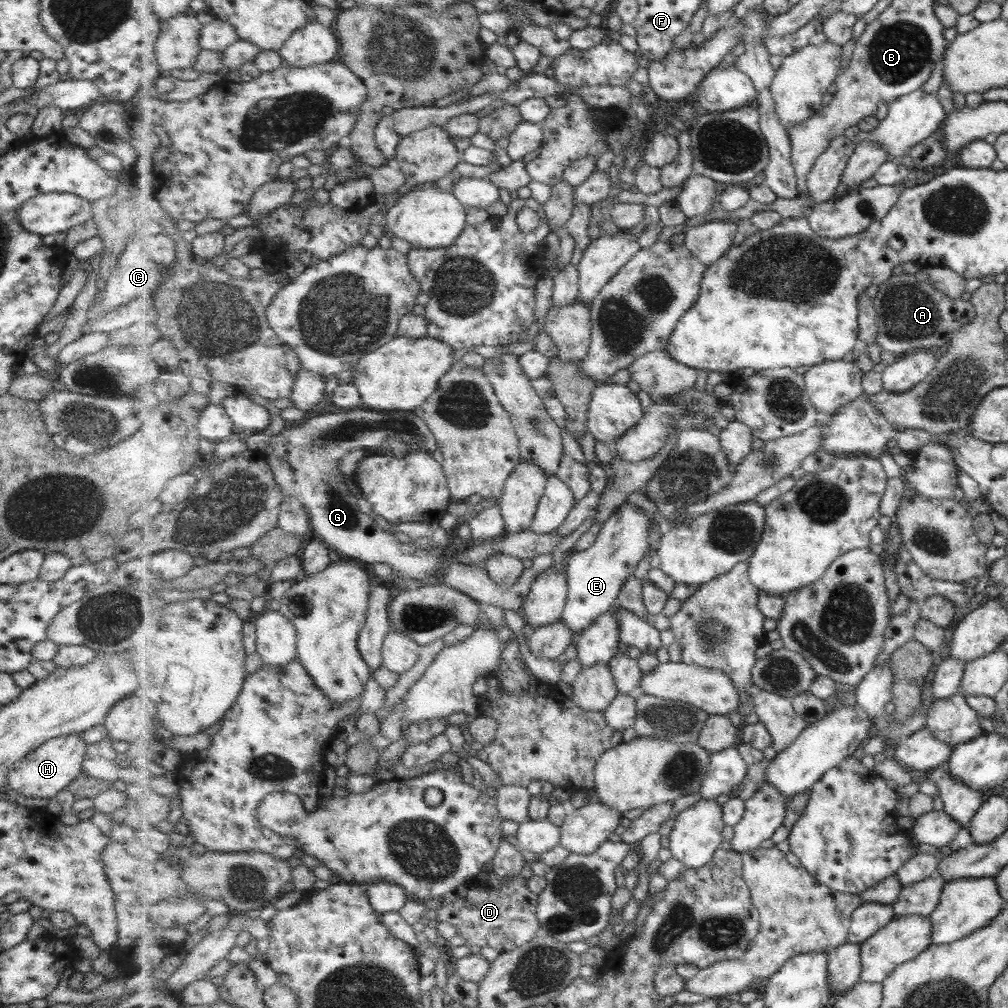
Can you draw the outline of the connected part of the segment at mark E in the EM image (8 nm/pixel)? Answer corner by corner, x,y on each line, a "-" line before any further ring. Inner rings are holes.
625,503
604,523
591,548
567,555
565,570
570,595
562,621
576,636
595,623
599,616
615,609
623,585
635,574
639,563
649,552
649,524
651,520
639,506

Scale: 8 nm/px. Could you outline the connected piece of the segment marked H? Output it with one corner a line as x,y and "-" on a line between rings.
73,733
67,736
58,736
43,742
37,748
27,752
7,771
6,781
9,792
17,792
31,798
51,798
59,790
68,788
82,772
81,761
86,744
79,736

